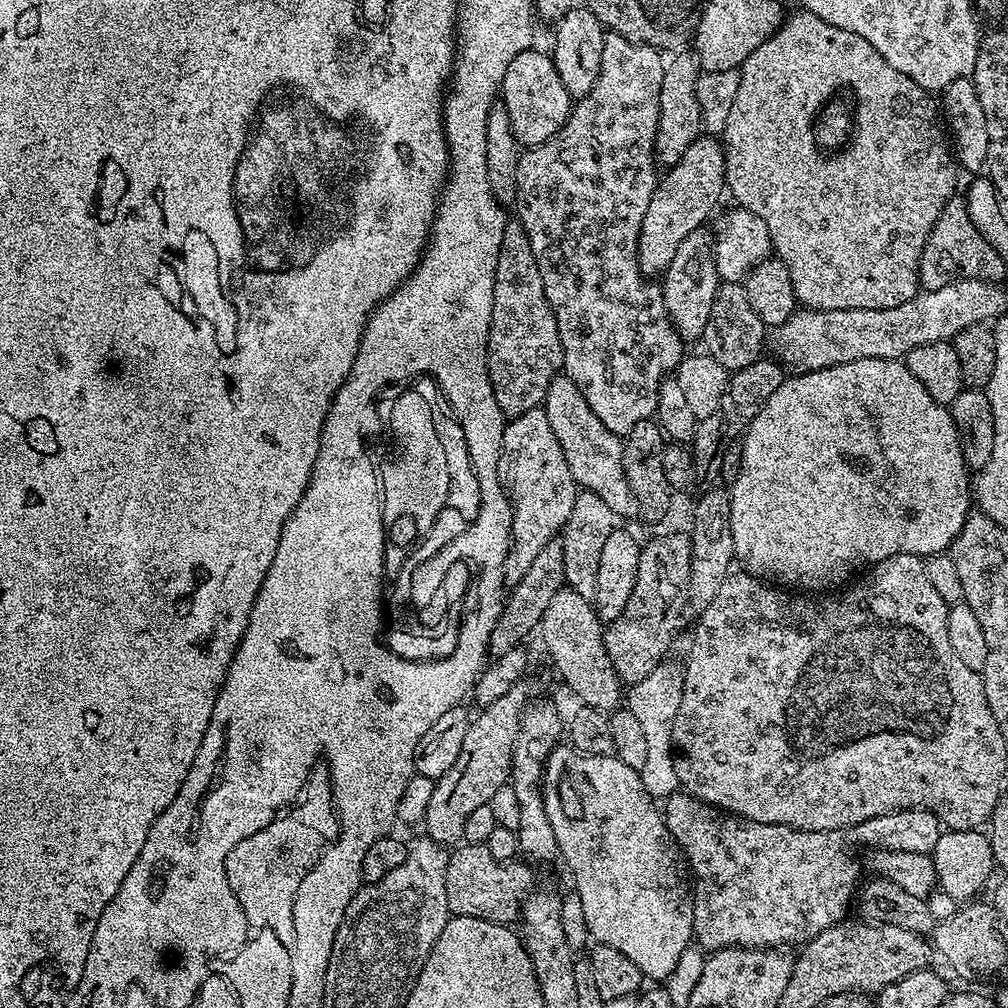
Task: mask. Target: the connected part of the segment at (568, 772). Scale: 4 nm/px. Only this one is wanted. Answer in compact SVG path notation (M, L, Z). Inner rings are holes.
M557 746L552 749L548 761L544 763L542 787L544 789L546 814L550 814L550 826L554 826L554 838L558 838L559 859L564 860L565 866L572 871L572 878L576 882L574 890L578 894L578 898L582 898L582 910L586 914L589 937L595 943L614 946L614 950L622 950L622 954L626 954L626 958L630 958L630 962L634 962L634 966L638 966L638 970L642 970L642 974L649 981L664 982L664 979L679 966L680 959L683 958L684 951L688 948L688 943L691 945L694 940L692 934L692 906L688 901L690 884L686 879L685 869L682 867L682 853L676 847L676 840L666 826L657 801L648 793L646 786L642 786L639 771L626 766L626 762L622 762L614 754L610 756L586 756L583 752L577 752L571 746Z

